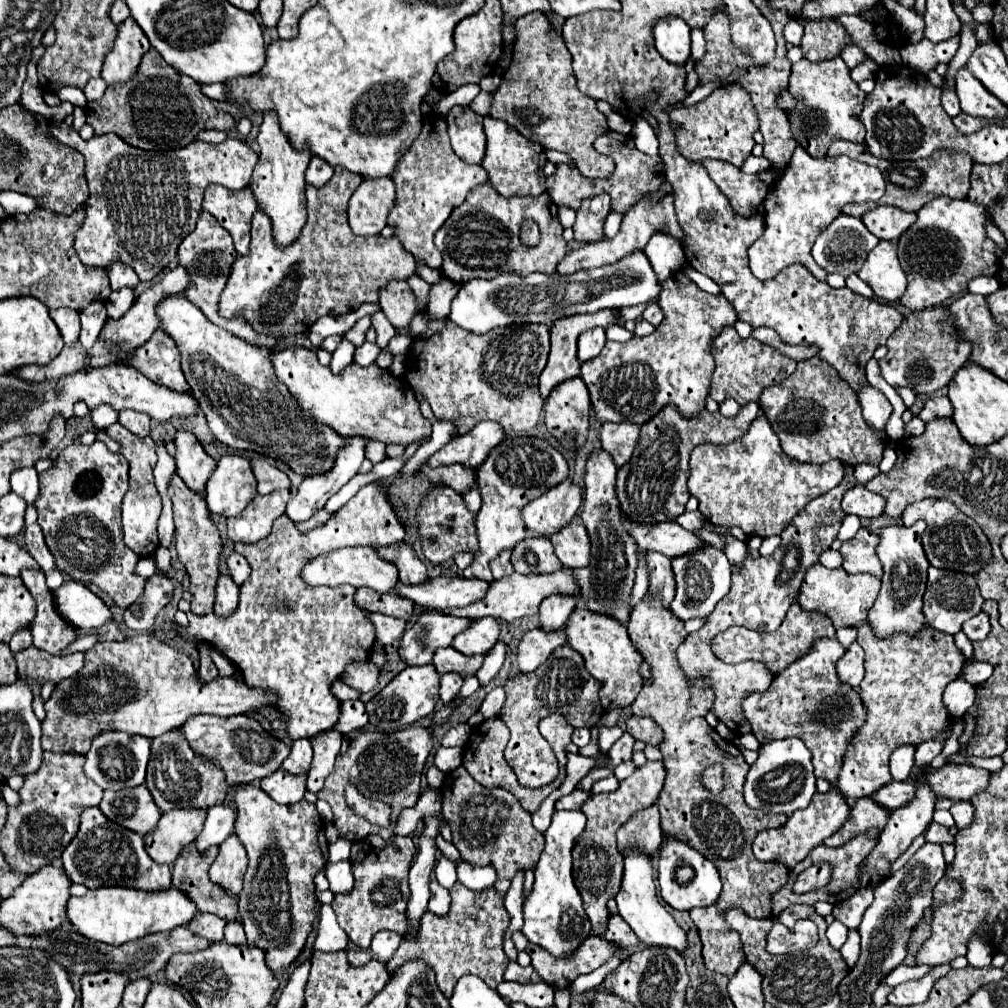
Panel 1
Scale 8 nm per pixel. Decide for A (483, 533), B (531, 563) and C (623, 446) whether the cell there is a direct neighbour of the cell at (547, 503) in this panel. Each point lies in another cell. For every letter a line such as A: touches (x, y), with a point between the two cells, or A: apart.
A: touches (534, 499)
B: touches (539, 536)
C: apart

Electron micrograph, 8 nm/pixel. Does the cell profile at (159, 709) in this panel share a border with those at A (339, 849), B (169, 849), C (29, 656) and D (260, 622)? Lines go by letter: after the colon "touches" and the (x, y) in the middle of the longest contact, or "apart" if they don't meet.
A: apart
B: apart
C: touches (74, 673)
D: touches (262, 690)

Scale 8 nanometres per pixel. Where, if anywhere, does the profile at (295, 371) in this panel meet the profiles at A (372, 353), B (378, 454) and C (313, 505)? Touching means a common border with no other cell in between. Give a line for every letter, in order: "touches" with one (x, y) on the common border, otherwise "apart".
A: touches (362, 365)
B: touches (379, 441)
C: touches (359, 434)

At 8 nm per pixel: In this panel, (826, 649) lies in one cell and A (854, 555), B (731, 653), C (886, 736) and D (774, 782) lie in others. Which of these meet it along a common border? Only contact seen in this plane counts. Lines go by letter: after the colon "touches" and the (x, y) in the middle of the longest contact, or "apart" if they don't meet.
A: apart
B: touches (805, 654)
C: touches (856, 735)
D: touches (804, 744)

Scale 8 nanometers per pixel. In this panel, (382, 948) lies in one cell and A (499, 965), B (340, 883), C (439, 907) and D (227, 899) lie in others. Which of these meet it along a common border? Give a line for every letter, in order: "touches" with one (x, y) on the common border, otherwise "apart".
A: touches (395, 950)
B: apart
C: apart
D: apart

